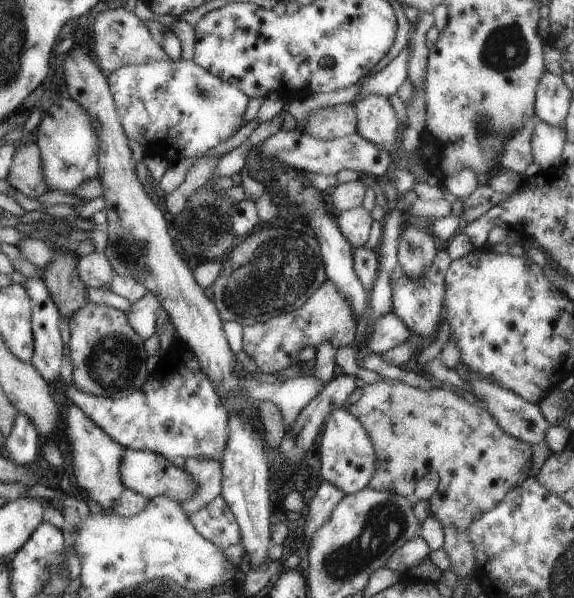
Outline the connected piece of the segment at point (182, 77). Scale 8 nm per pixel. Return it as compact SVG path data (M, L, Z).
M170 59L124 66L107 74L107 80L127 138L138 142L146 156L160 156L170 164L179 162L182 158L202 156L216 144L226 142L230 136L239 132L250 100L236 86L210 75L204 68L196 66L193 60Z

